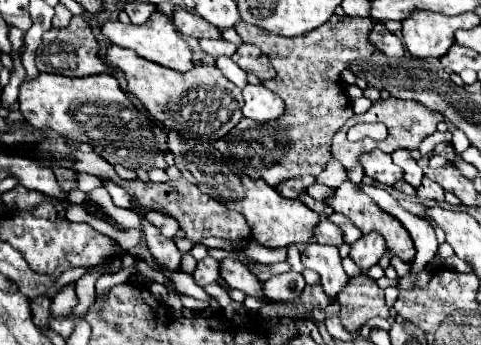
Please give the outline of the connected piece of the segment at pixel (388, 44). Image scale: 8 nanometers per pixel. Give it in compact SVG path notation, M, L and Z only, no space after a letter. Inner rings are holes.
M375 23L373 29L369 31L369 41L385 55L401 59L405 55L405 47L403 43L383 25L383 23Z

